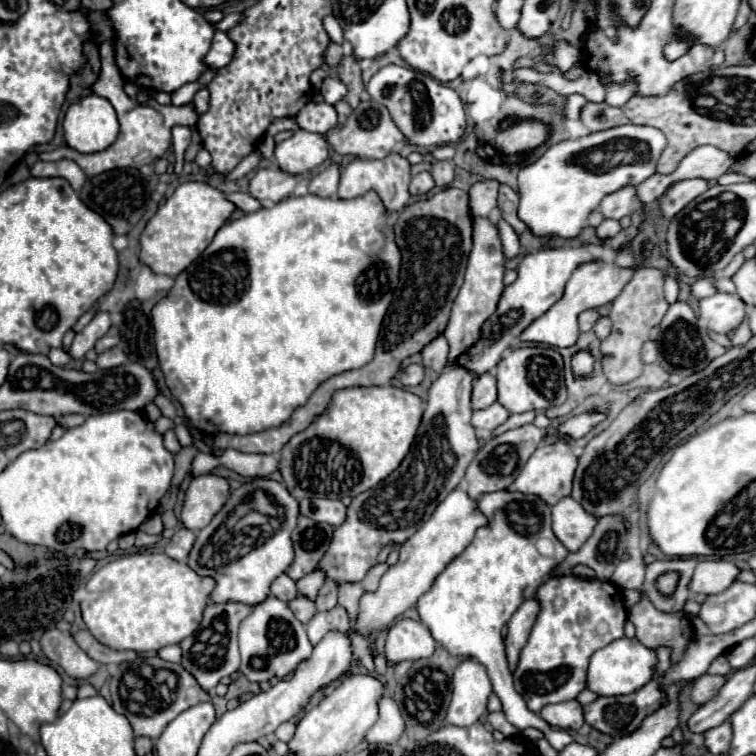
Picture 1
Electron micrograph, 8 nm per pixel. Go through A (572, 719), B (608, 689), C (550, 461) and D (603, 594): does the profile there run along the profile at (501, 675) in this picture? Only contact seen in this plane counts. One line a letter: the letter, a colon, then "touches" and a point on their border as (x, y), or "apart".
A: touches (552, 725)
B: apart
C: touches (531, 494)
D: touches (521, 695)

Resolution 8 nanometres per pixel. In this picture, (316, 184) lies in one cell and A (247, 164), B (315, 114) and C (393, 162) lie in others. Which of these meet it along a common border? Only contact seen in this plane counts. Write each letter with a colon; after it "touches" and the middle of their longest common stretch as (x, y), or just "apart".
A: apart
B: apart
C: touches (339, 180)

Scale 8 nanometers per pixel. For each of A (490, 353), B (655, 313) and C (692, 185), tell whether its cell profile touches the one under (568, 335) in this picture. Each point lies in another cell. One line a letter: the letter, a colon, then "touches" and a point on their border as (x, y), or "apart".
A: touches (560, 297)
B: touches (622, 288)
C: apart

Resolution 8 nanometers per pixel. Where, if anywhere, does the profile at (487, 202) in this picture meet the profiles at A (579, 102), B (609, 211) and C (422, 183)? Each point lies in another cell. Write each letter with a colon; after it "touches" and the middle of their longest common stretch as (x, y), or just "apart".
A: apart
B: apart
C: apart

